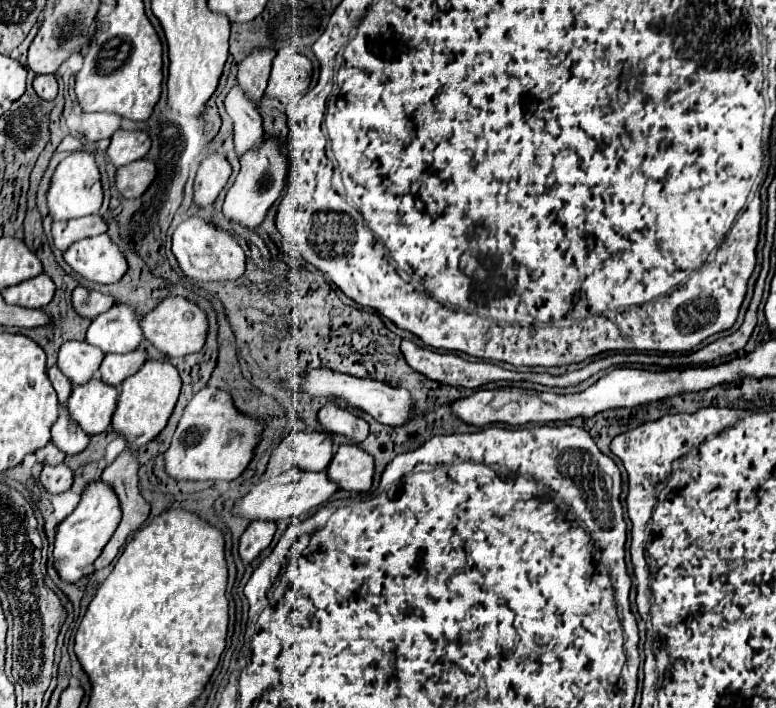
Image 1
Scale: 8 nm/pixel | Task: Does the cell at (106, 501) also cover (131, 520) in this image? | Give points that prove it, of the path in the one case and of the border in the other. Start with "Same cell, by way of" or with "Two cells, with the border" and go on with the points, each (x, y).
Two cells, with the border (94, 561), (100, 556), (104, 547), (112, 538), (122, 518), (122, 510), (120, 509), (116, 494), (110, 486), (102, 483), (100, 479)

